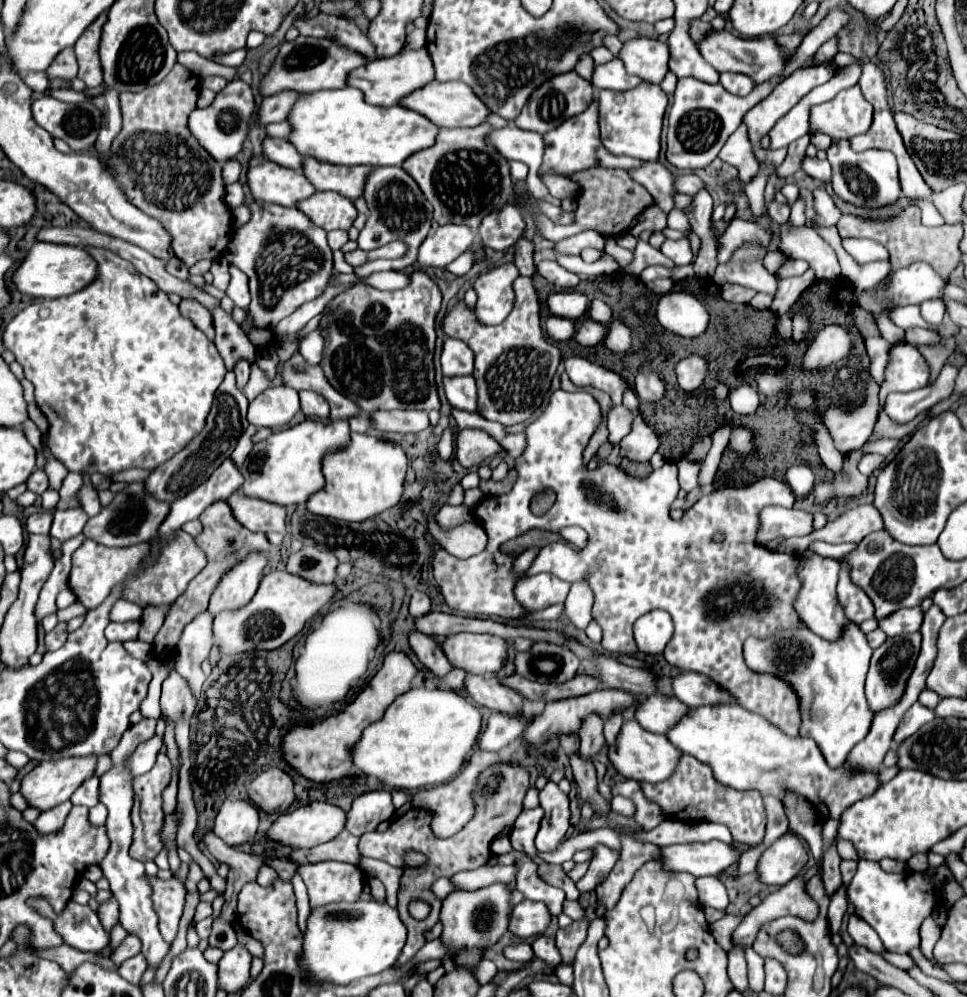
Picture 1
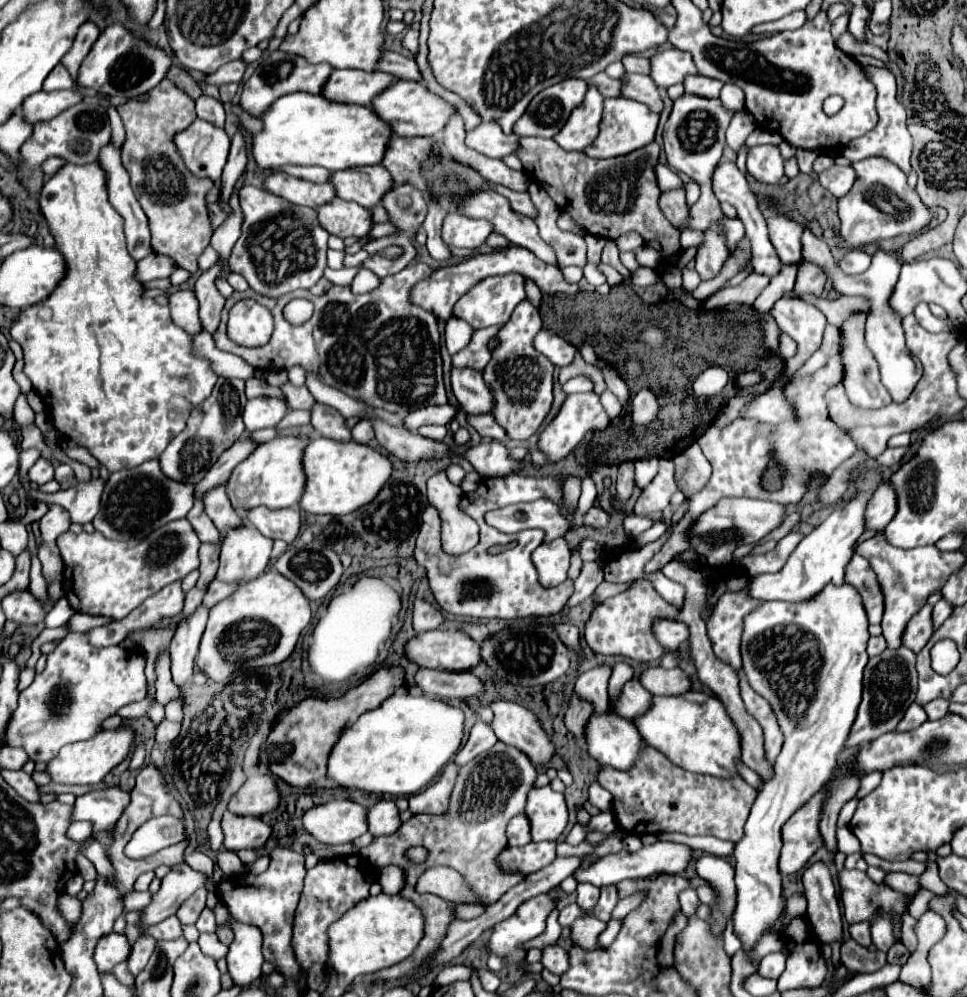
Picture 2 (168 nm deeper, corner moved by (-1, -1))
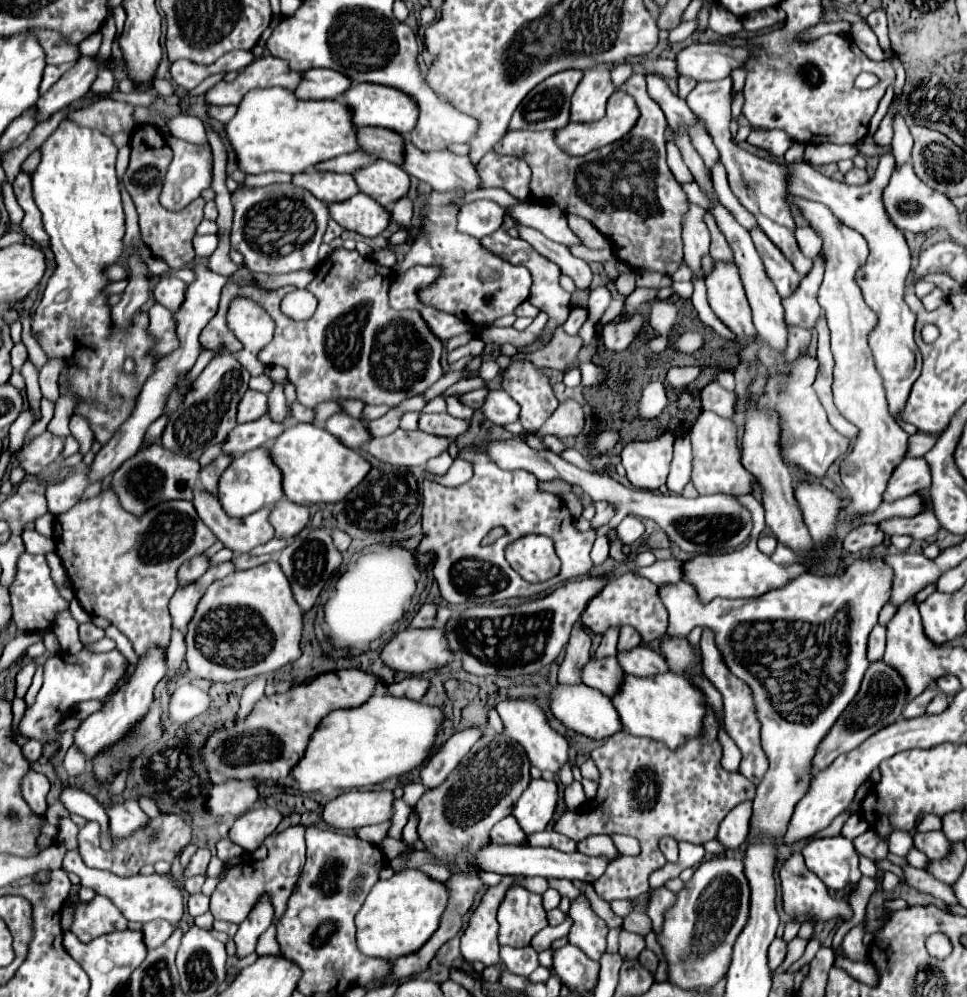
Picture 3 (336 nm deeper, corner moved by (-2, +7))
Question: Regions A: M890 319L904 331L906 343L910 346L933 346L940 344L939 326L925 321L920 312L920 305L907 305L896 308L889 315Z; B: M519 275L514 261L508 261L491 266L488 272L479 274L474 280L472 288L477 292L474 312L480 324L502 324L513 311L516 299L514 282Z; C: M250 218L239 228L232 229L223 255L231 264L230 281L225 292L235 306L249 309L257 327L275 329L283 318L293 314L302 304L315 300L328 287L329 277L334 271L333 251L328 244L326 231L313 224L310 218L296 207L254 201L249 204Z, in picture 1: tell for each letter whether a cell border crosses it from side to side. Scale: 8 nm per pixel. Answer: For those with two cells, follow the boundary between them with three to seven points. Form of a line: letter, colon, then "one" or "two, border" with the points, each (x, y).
A: two, border (903, 330), (907, 327), (919, 326), (937, 333)
B: one
C: two, border (231, 265), (238, 267), (247, 276), (251, 298), (248, 308)

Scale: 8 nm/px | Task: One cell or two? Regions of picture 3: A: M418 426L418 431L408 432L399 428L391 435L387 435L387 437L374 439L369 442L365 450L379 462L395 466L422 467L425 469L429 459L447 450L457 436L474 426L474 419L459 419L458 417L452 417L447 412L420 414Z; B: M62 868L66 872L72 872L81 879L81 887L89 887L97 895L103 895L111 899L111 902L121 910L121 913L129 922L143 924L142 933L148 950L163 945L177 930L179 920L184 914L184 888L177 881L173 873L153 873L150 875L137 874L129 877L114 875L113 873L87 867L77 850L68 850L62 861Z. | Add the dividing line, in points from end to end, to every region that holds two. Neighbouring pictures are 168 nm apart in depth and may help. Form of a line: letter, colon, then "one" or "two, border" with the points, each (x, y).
A: two, border (419, 430), (437, 435), (454, 439)
B: two, border (143, 924), (154, 918), (164, 918), (177, 924)

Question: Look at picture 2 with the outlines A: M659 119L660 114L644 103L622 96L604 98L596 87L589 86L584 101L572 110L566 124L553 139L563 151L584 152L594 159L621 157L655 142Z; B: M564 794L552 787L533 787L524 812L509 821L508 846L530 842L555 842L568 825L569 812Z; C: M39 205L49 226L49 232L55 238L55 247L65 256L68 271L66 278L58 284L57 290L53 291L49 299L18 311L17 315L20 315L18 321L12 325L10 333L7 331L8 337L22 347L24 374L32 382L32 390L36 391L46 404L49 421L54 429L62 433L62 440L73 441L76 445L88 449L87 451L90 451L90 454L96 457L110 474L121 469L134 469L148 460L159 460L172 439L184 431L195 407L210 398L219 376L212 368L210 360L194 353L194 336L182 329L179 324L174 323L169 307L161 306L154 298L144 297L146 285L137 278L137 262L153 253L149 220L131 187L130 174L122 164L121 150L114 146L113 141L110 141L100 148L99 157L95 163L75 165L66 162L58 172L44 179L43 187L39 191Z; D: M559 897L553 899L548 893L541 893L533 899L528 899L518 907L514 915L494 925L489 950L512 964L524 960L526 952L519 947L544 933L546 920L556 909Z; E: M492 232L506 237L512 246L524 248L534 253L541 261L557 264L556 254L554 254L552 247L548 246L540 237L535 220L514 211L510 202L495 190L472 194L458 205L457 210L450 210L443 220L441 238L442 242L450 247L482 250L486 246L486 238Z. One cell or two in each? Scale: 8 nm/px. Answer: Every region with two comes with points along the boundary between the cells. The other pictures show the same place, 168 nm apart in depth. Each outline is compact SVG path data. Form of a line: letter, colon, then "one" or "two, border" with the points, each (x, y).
A: two, border (605, 98), (602, 102), (602, 113), (598, 123), (598, 131), (593, 141), (584, 151)
B: two, border (524, 811), (529, 821), (532, 841)
C: two, border (97, 162), (105, 177), (107, 199), (122, 218), (127, 251), (136, 262)
D: one
E: two, border (457, 211), (471, 218), (485, 219), (493, 231)

